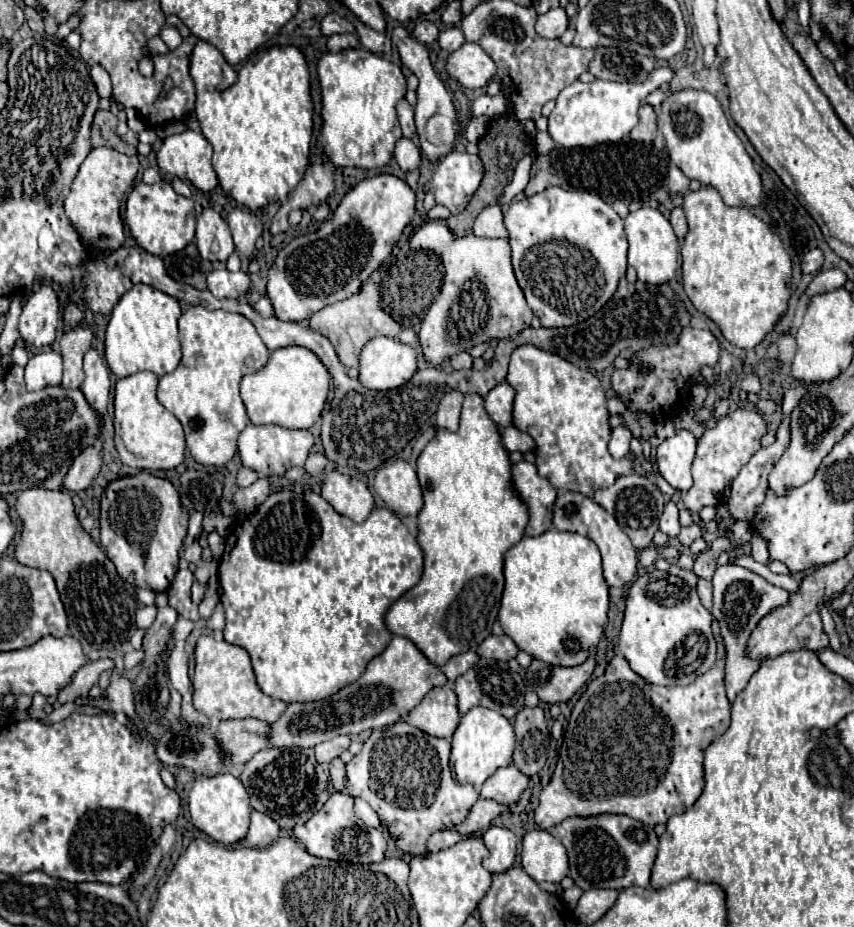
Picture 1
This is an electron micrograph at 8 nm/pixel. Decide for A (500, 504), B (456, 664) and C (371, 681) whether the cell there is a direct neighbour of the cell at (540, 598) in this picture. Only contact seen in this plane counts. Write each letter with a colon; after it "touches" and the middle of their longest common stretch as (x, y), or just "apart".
A: touches (503, 574)
B: apart
C: apart

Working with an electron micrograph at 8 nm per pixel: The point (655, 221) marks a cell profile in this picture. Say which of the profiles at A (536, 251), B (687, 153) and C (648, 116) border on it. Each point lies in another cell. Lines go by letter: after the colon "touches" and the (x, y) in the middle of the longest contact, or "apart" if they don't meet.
A: touches (627, 240)
B: apart
C: apart

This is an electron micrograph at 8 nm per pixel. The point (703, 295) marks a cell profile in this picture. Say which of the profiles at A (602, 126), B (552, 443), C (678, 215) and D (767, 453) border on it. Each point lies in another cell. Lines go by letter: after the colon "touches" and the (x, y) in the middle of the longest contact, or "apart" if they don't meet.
A: apart
B: apart
C: touches (687, 223)
D: apart

